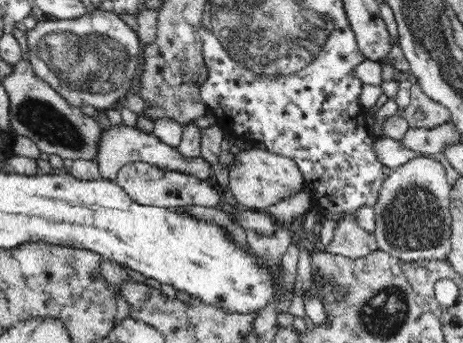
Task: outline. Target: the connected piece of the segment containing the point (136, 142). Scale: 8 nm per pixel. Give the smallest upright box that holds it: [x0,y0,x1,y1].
[94,122,213,181]

